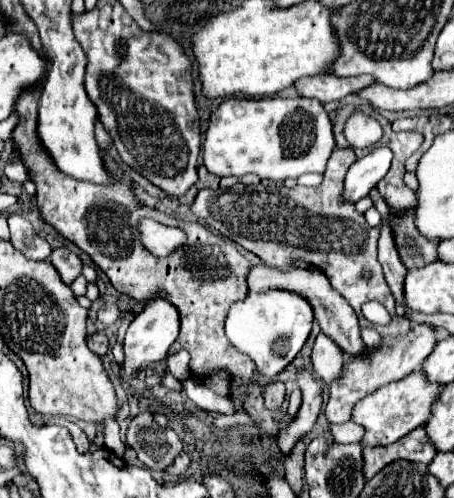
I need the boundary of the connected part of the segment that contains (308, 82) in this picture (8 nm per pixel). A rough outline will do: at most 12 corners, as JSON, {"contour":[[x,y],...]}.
{"contour":[[331,74],[299,78],[293,88],[303,98],[327,104],[355,94],[371,76]]}

